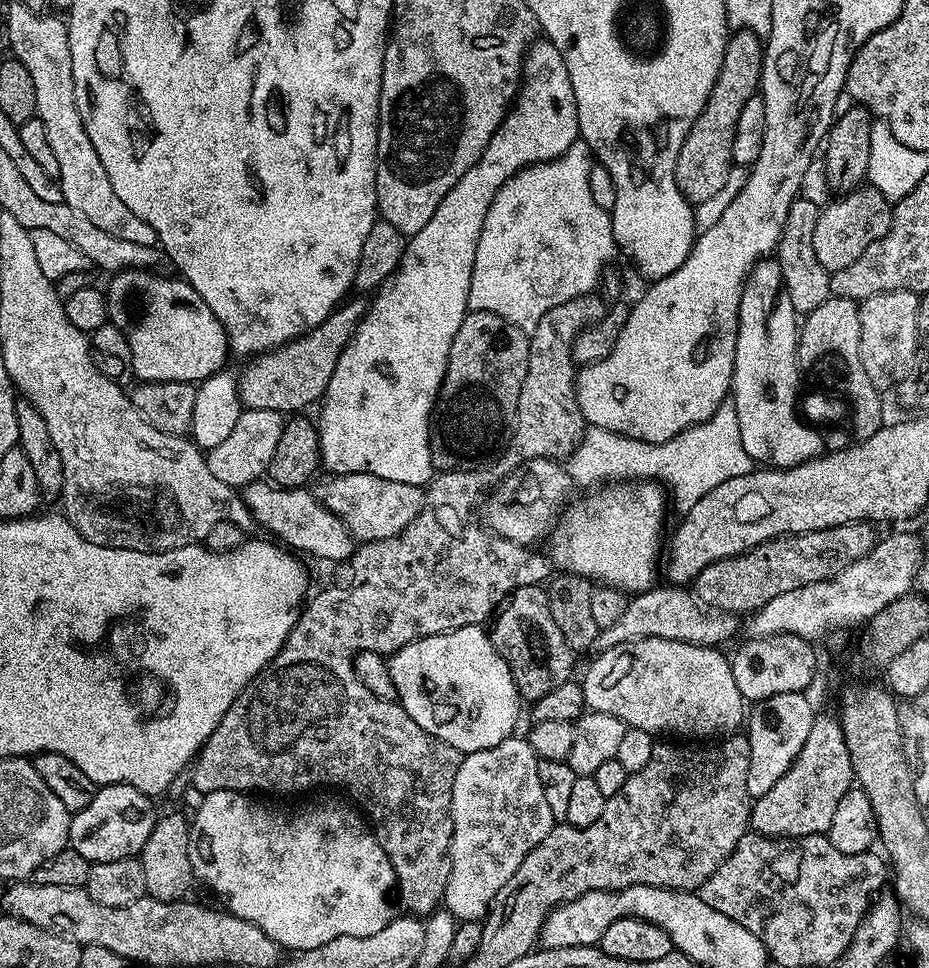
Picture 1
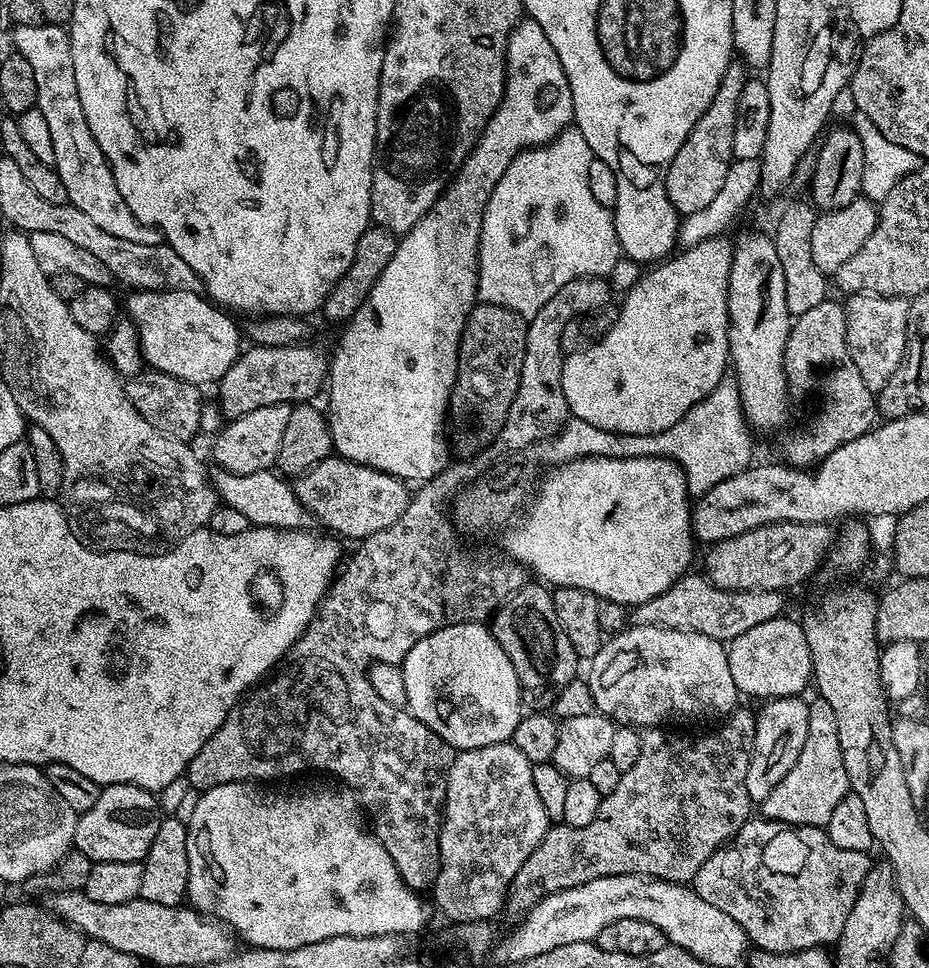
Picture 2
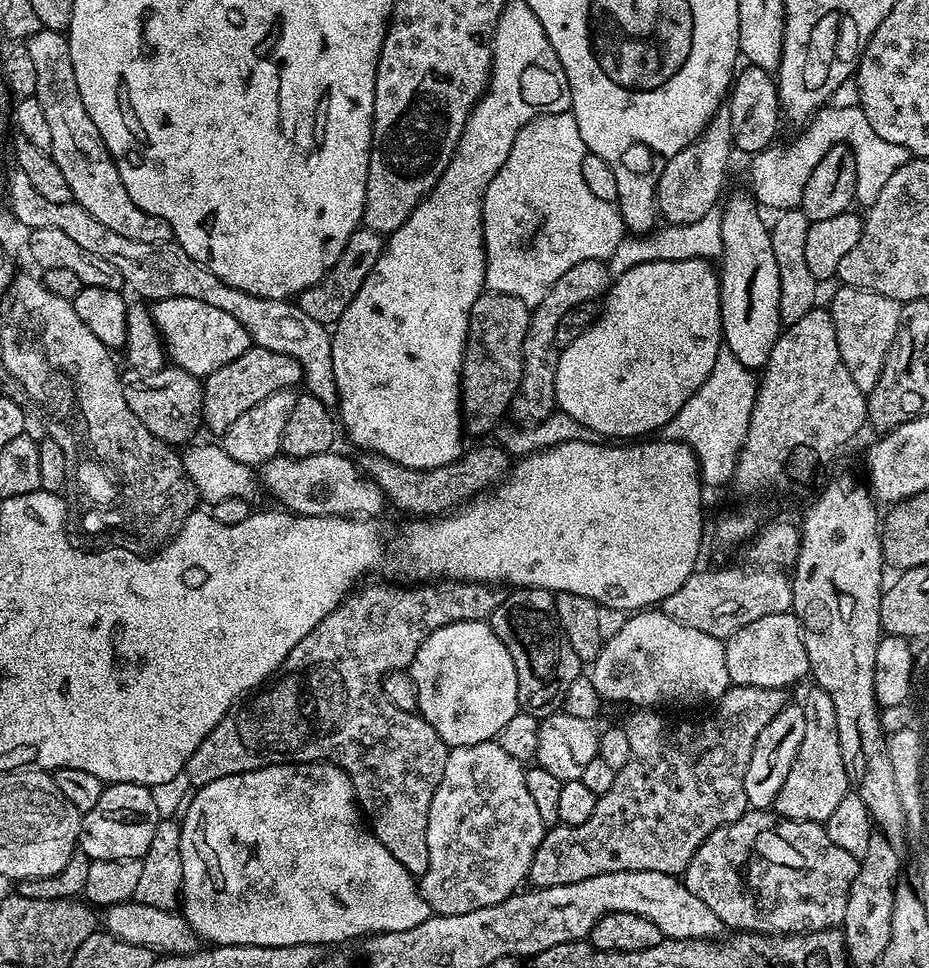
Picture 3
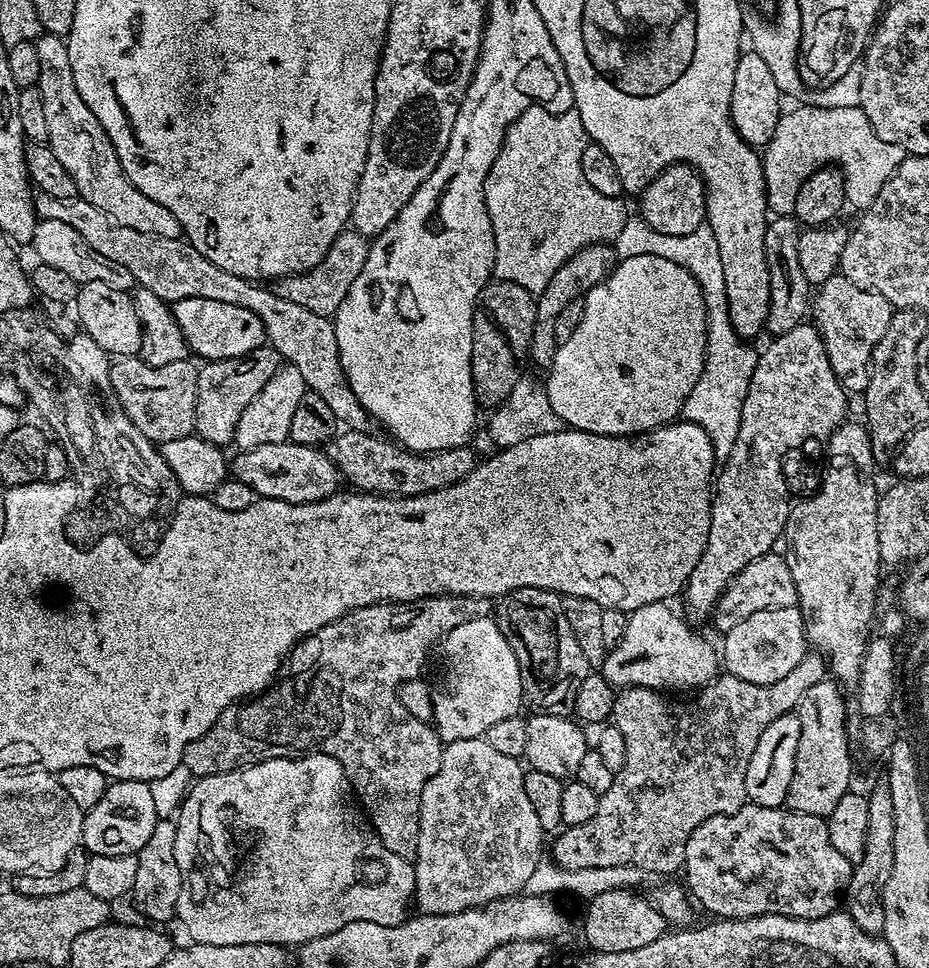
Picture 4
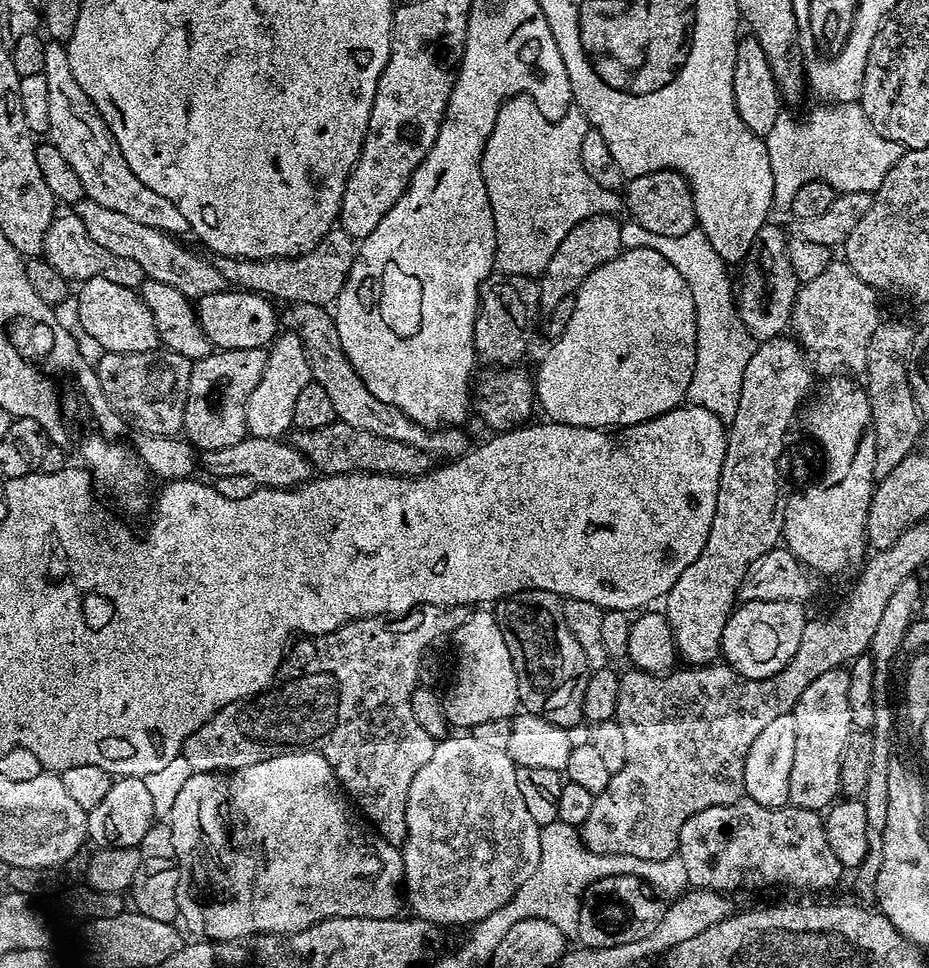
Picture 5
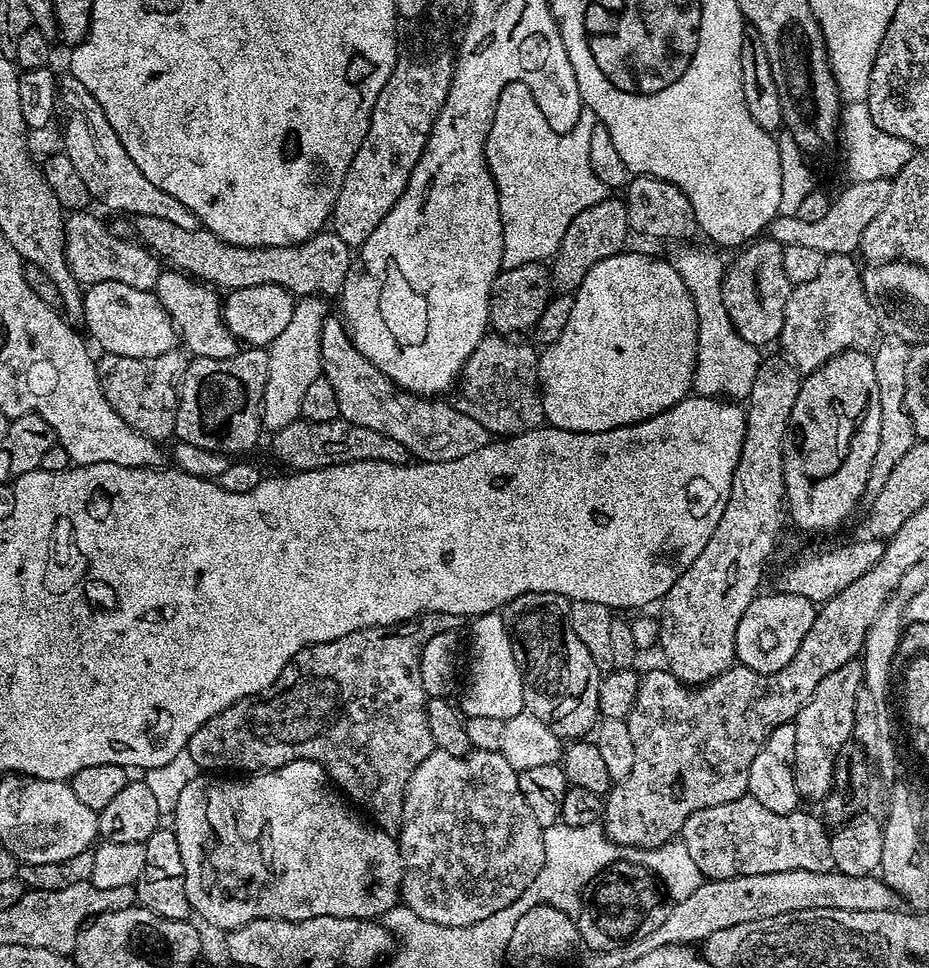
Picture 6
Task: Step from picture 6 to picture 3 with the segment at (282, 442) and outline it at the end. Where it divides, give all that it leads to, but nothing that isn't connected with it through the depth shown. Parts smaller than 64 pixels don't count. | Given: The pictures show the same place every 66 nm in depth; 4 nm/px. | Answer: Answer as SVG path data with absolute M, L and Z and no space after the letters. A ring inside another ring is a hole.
M495 443L484 444L477 452L465 451L461 459L434 470L418 470L402 466L385 456L364 454L359 457L360 471L371 478L384 492L389 505L397 504L404 512L431 518L455 509L473 496L495 485L509 471L510 457Z

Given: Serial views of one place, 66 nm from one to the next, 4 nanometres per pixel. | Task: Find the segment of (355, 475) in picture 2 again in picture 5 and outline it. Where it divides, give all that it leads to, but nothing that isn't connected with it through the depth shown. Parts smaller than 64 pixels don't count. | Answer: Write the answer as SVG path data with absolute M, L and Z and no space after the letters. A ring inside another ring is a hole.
M250 435L242 442L234 442L234 446L222 446L222 450L201 451L198 464L209 472L209 477L230 478L233 474L242 474L242 478L254 478L262 488L299 488L314 476L312 463L297 450L295 443Z

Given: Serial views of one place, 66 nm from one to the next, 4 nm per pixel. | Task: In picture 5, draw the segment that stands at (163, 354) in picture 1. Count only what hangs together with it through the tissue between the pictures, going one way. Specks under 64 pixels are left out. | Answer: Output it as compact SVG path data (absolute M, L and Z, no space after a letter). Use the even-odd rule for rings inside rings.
M225 290L218 294L202 296L198 300L200 329L220 350L229 348L234 350L267 349L278 335L276 308L277 305L273 301L258 292Z

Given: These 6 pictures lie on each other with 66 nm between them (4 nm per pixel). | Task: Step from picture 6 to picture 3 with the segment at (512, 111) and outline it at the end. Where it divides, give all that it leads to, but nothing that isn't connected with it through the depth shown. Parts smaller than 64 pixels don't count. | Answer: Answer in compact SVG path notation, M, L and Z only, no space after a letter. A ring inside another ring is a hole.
M537 114L537 116L535 116L535 118L533 118L533 120L531 120L530 123L528 123L527 126L525 126L525 128L520 129L518 138L514 138L514 146L510 150L510 154L506 154L506 162L502 162L502 170L498 170L498 174L494 174L494 178L490 178L490 182L484 188L484 201L482 202L482 214L484 215L484 257L486 258L486 270L484 271L484 287L489 292L497 292L498 294L510 294L514 298L518 298L524 304L527 304L529 306L535 306L535 304L537 304L538 302L542 302L542 298L546 298L546 294L548 293L549 290L551 290L551 288L548 287L548 200L556 200L556 278L558 280L559 278L562 278L564 274L566 274L567 270L570 270L570 268L573 268L573 266L580 264L580 262L588 260L607 261L608 259L610 259L609 257L619 248L624 238L625 232L628 231L624 219L621 218L621 212L619 207L613 201L598 198L596 195L591 193L591 189L587 187L587 183L583 179L582 158L558 158L556 150L560 150L560 148L554 148L554 154L552 154L552 148L546 148L546 140L548 140L548 138L552 138L552 136L548 136L548 134L552 134L552 126L550 126L552 122L554 122L554 144L556 144L556 138L560 138L560 134L556 136L556 132L562 132L564 124L562 124L562 120L555 120L553 116Z

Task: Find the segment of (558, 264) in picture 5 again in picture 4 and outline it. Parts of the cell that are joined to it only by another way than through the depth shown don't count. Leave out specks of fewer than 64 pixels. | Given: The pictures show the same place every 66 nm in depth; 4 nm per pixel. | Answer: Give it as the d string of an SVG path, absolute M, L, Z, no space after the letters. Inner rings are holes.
M611 243L588 244L578 250L562 267L550 278L546 290L539 293L536 302L536 321L532 331L532 342L530 345L531 363L536 363L540 370L547 370L552 365L552 359L557 350L556 339L554 338L554 322L558 314L570 306L570 302L580 300L585 292L594 286L598 286L608 275L610 269L617 263L618 255L612 249Z

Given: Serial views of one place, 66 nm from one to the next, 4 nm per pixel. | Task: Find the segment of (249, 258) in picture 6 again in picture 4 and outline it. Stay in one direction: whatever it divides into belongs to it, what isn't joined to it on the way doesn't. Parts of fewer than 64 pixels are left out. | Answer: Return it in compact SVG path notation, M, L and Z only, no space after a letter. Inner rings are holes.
M351 226L344 229L334 238L326 258L318 262L309 272L281 276L275 281L274 290L278 298L286 298L290 302L298 302L298 306L306 306L306 310L314 310L319 316L335 317L338 306L350 294L350 286L354 286L354 278L362 274L362 266L366 266L366 258L370 247L369 237L358 234Z

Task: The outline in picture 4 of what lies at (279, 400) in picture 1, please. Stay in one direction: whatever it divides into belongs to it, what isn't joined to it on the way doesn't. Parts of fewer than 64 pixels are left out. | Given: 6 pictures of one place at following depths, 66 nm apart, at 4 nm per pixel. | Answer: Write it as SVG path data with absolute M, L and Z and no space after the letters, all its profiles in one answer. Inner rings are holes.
M265 346L238 358L207 361L197 371L198 398L196 399L195 435L206 442L228 446L236 439L238 418L242 418L242 410L250 406L250 402L270 382L276 369L281 367L282 357L275 348Z

